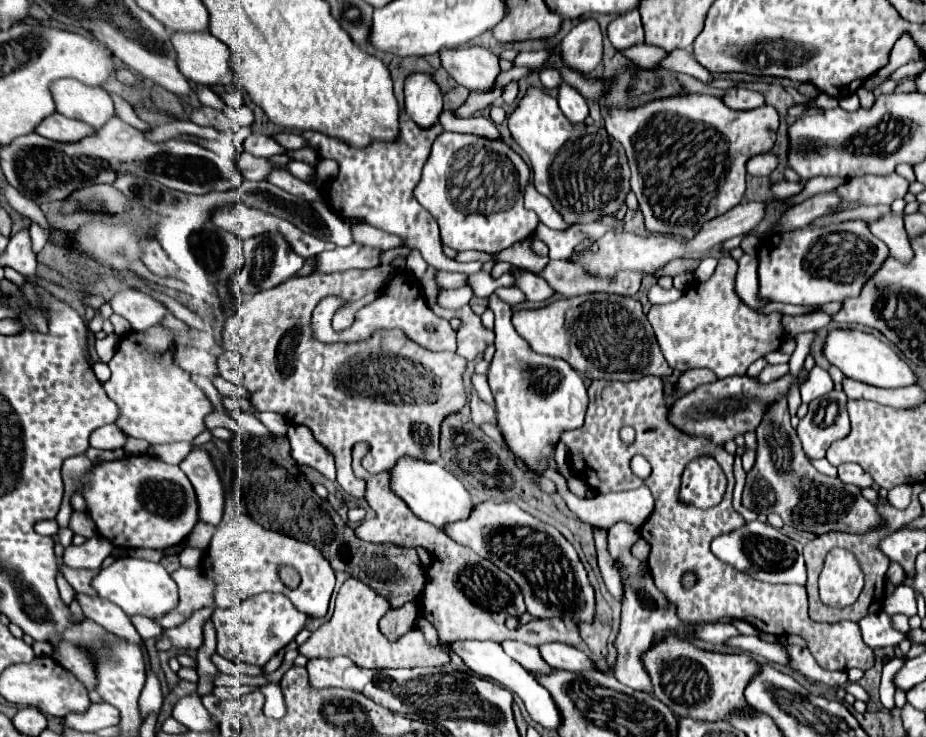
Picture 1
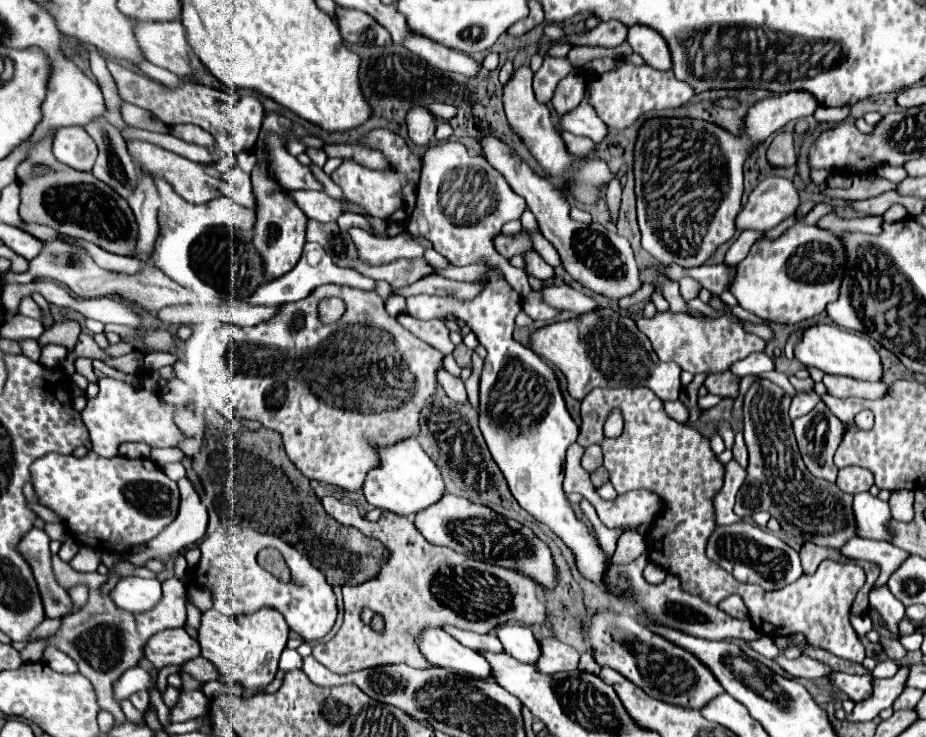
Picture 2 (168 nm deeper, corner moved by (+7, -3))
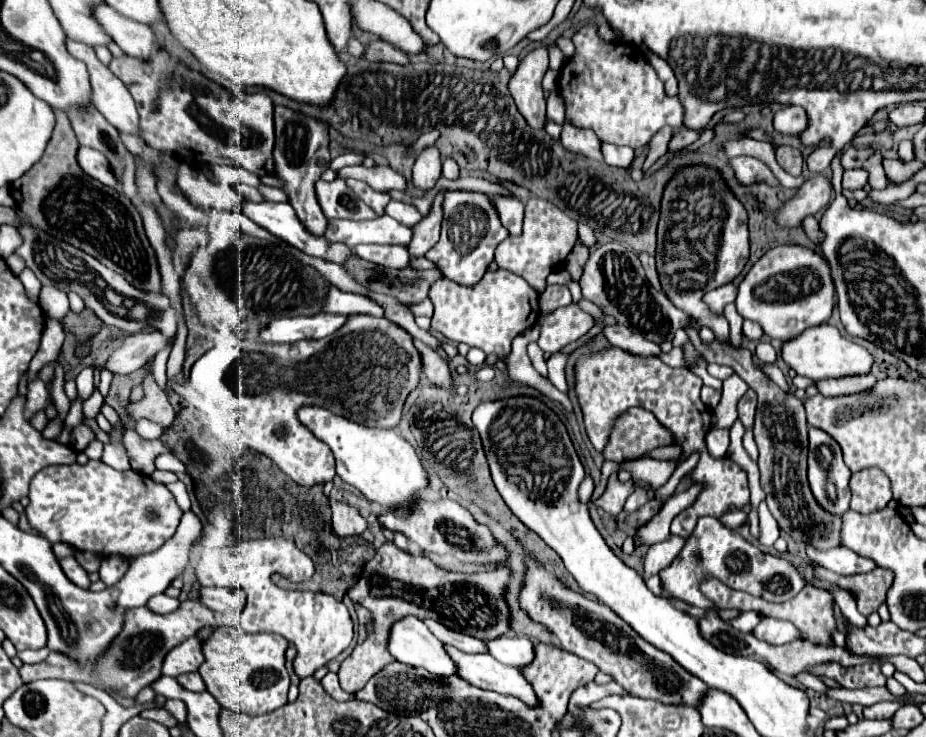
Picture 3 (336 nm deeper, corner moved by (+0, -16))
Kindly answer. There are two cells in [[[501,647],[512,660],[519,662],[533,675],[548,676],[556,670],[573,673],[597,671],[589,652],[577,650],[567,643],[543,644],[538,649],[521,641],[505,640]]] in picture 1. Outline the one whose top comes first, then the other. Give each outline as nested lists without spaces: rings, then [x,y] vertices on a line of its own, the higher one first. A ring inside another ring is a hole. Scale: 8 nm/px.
[[[505,640],[501,643],[501,647],[512,660],[519,662],[533,675],[548,676],[548,673],[556,671],[556,668],[552,668],[546,660],[543,660],[538,648],[527,643]]]
[[[555,642],[540,645],[538,650],[543,660],[556,670],[573,673],[597,671],[595,661],[590,658],[589,652],[577,650],[574,645]]]

